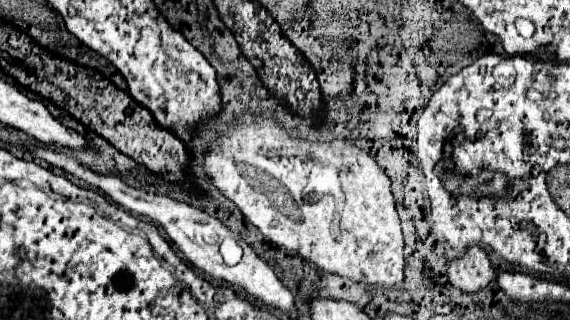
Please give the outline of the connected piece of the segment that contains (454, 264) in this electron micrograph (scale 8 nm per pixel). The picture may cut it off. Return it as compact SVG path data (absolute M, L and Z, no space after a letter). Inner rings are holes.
M472 246L466 250L464 256L456 258L448 266L448 280L454 288L462 292L478 292L486 288L494 280L494 268L484 250Z

